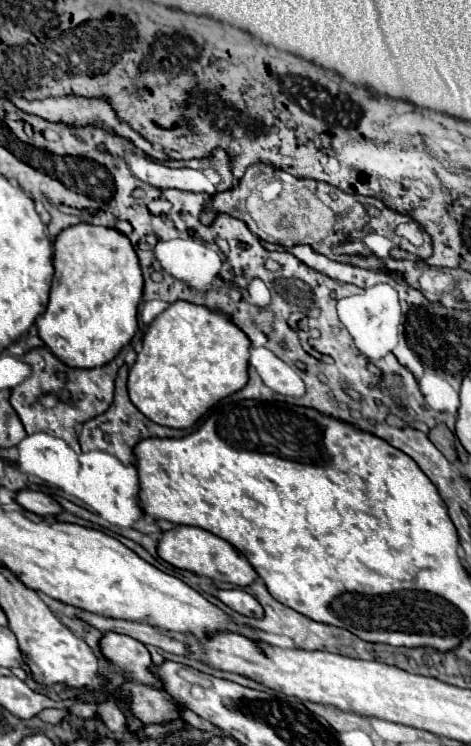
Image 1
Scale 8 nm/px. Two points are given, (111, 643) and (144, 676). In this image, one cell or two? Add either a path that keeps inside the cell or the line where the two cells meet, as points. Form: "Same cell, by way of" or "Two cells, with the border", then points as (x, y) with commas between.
Same cell, by way of (126, 663)

